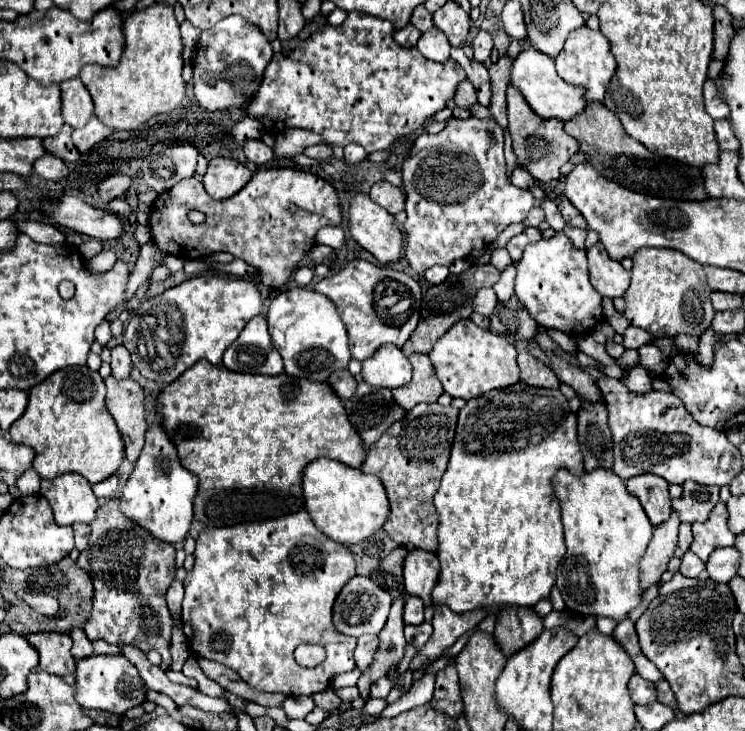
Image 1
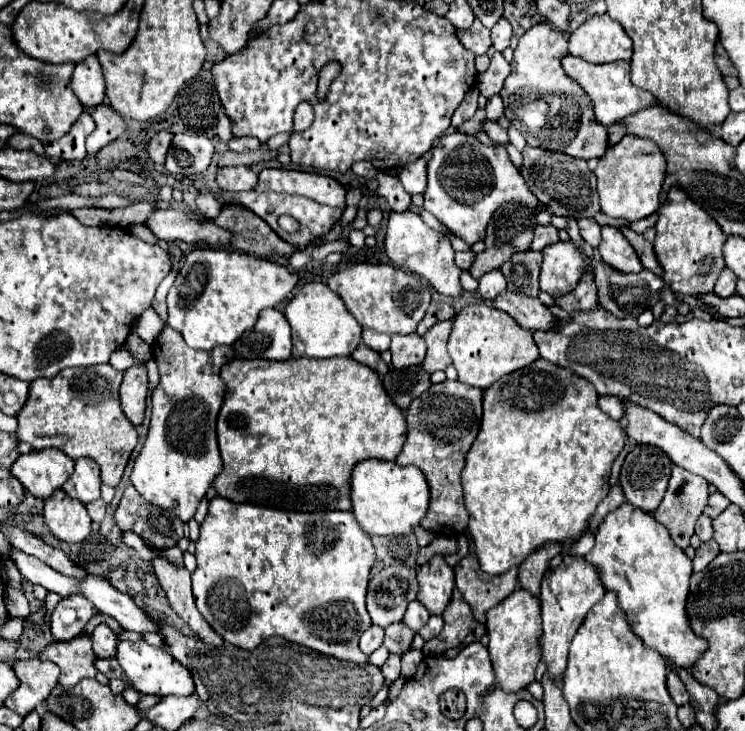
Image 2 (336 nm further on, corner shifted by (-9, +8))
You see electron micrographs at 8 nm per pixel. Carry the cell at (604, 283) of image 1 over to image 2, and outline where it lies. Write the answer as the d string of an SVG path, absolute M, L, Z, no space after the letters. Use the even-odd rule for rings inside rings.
M602 226L602 242L600 242L602 260L614 266L620 272L640 272L644 270L638 254L632 244L622 236L622 232L614 226Z

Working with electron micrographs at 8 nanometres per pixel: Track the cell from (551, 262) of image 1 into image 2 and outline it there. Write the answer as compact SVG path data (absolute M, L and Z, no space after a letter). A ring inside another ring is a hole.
M574 242L550 244L542 254L540 290L548 292L552 298L572 292L588 266L588 258L574 246Z

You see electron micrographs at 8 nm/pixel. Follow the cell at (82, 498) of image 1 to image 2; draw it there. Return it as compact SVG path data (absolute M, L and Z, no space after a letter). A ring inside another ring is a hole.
M80 458L76 460L74 474L66 480L64 492L68 496L74 496L76 500L82 500L84 504L100 498L100 468L92 458Z

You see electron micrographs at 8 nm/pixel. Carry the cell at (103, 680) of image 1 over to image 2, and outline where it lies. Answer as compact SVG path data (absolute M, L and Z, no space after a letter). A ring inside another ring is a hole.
M144 640L120 642L116 658L118 658L120 666L124 668L126 676L132 680L132 686L140 694L152 694L152 696L168 696L168 694L188 696L188 694L194 694L194 680L190 676L190 670L186 666L182 666L178 660L174 660L172 654L164 648L150 646Z

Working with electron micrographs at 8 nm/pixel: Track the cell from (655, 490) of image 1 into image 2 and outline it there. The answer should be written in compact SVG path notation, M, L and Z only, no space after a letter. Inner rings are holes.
M636 444L626 454L622 470L620 470L620 486L624 490L626 500L632 506L652 514L662 502L662 496L664 496L668 480L670 480L670 472L672 472L672 460L660 448L652 448L652 446L646 446L646 444Z

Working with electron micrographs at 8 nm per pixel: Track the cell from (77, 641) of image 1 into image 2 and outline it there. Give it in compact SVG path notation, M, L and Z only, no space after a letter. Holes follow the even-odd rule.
M100 624L96 626L96 630L92 632L92 642L94 642L94 654L98 658L114 658L116 656L116 644L118 638L112 632L112 628L108 624Z

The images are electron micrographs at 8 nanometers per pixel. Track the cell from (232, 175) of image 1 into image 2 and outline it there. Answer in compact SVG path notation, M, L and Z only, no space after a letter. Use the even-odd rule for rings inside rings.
M234 166L234 168L218 168L216 182L222 190L228 192L244 192L256 186L258 174L248 166Z

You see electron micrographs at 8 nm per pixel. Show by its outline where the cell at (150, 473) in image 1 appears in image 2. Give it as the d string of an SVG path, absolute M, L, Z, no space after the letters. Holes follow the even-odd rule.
M166 326L152 354L160 368L160 382L152 392L152 422L130 480L146 502L172 510L180 520L188 522L214 478L222 472L216 418L226 386L220 378L220 368L230 362L236 352L234 346L212 348L210 352L192 350L180 332Z

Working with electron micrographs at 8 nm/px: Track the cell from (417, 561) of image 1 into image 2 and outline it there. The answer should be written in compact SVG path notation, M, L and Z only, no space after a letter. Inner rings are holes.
M434 556L428 564L418 568L418 600L430 612L440 616L450 602L454 588L454 572L442 556Z

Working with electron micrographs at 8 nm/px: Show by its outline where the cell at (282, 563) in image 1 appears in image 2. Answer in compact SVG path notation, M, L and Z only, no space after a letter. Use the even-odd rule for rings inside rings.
M216 496L210 500L210 510L200 524L200 538L196 542L196 560L198 568L192 574L192 590L196 598L196 606L204 620L232 646L244 648L244 650L254 650L262 640L270 636L282 636L286 640L294 640L296 644L308 646L312 650L318 650L322 654L340 658L340 660L350 660L356 664L364 664L368 660L366 654L358 648L358 640L362 632L372 624L368 610L366 610L366 586L370 580L370 568L374 564L374 546L370 536L362 530L358 520L354 520L352 512L282 512L274 508L262 508L262 506L252 506L252 504L238 504L232 500L226 500L222 496Z

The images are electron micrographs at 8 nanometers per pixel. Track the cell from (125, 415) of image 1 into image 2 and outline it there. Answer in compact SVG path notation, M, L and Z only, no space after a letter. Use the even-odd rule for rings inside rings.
M132 366L126 370L124 382L120 386L120 402L126 418L138 426L144 420L144 408L146 408L146 396L148 396L148 374L146 366Z

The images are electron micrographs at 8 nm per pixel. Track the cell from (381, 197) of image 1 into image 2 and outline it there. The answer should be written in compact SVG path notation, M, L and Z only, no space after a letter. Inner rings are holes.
M420 158L416 162L406 164L400 170L400 184L406 188L408 194L424 194L424 190L426 190L426 166L428 166L428 160Z

